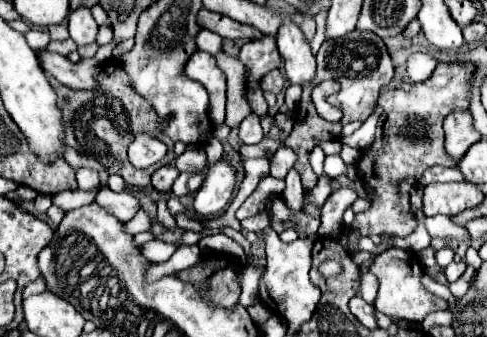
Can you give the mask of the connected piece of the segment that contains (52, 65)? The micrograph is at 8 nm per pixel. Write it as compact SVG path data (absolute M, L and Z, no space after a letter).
M105 44L99 46L93 58L81 58L77 64L73 64L61 54L49 54L41 50L41 64L45 72L71 90L97 90L97 76L103 72L103 64L113 58L111 52L113 44Z

